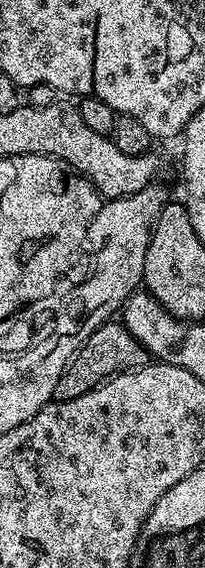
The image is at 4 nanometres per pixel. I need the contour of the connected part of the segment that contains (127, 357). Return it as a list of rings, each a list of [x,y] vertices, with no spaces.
[[[109,320],[103,322],[76,351],[68,367],[58,380],[58,388],[54,388],[54,399],[58,402],[74,400],[74,396],[82,396],[95,386],[123,374],[126,370],[135,370],[149,365],[150,355],[144,346],[129,332],[123,321]]]

